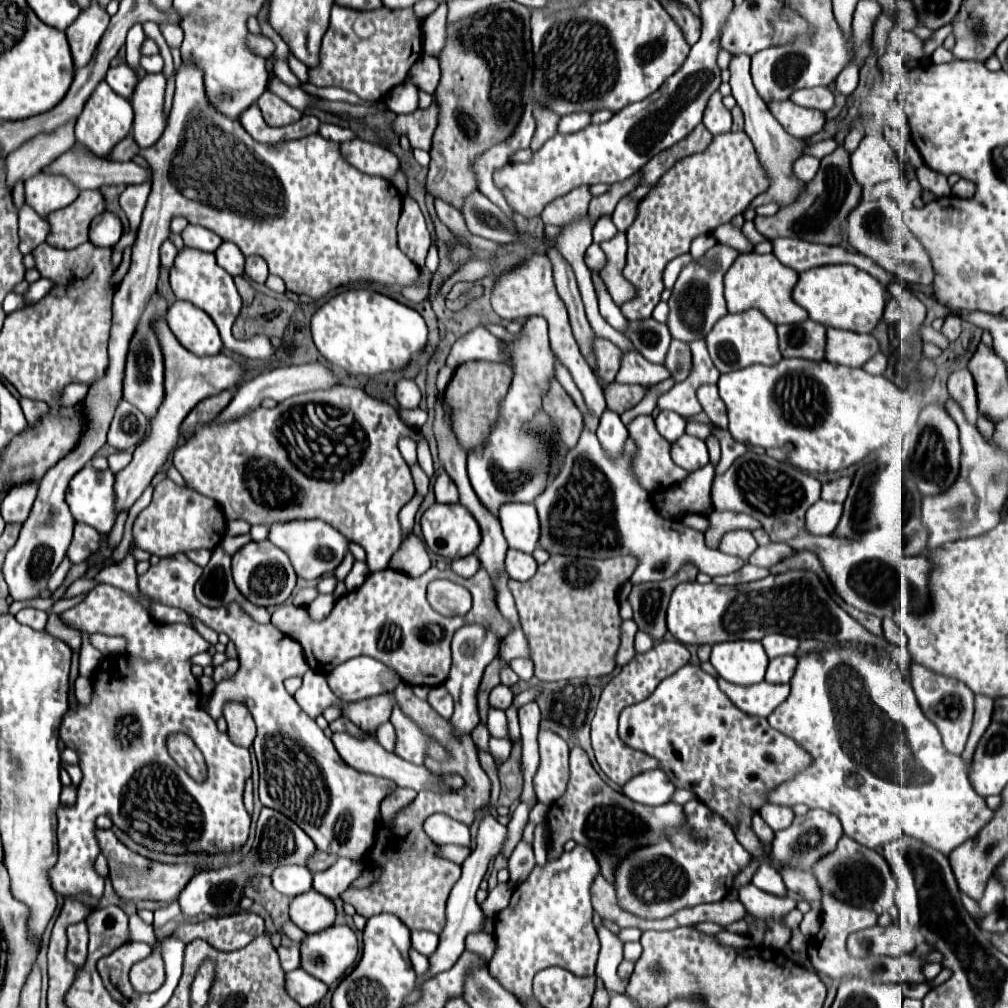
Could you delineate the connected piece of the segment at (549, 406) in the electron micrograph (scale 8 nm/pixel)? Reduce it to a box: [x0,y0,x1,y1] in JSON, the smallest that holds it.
[542,381,584,447]

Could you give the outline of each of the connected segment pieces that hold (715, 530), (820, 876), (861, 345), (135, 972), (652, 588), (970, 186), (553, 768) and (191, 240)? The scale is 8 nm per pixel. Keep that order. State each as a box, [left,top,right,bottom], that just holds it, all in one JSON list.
[[706,511,760,549],[812,835,896,915],[826,327,878,367],[130,941,166,993],[630,565,696,641],[952,179,976,197],[534,731,568,805],[180,225,222,251]]

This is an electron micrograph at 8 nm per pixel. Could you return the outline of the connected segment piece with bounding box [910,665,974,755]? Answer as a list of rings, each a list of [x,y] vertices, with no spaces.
[[[912,665],[912,689],[916,693],[916,699],[924,711],[924,715],[938,727],[944,747],[954,753],[962,755],[966,747],[966,739],[972,727],[972,715],[974,715],[974,693],[960,681],[938,675],[924,665]]]

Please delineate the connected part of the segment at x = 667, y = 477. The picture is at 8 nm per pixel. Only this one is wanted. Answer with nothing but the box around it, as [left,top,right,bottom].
[626,417,688,493]

